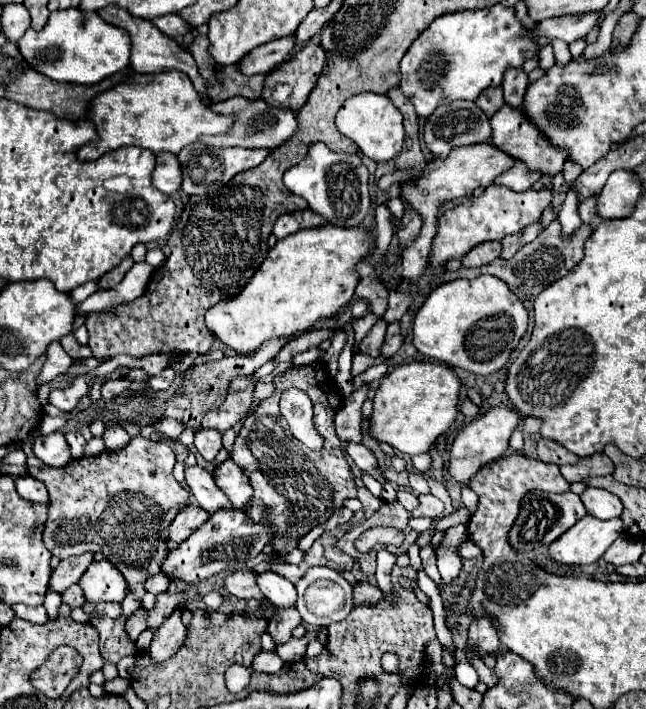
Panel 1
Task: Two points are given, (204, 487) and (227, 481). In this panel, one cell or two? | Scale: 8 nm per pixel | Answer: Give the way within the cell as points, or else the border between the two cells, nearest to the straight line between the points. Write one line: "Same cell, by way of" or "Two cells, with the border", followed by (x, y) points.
Two cells, with the border (212, 474), (218, 489), (230, 499), (233, 508)

